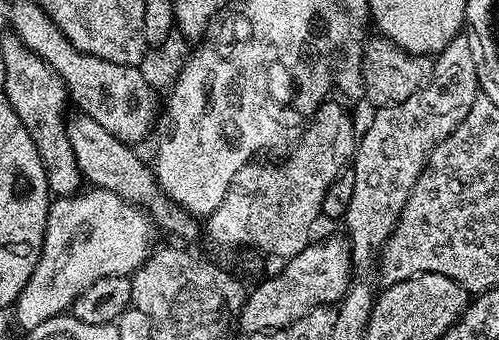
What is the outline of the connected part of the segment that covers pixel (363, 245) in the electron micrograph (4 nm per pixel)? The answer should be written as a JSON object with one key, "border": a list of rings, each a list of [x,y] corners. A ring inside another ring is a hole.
{"border":[[[467,34],[456,35],[450,45],[443,47],[435,56],[432,68],[432,78],[419,87],[414,94],[406,97],[393,107],[382,107],[375,112],[376,116],[368,123],[368,128],[363,128],[356,145],[356,154],[350,164],[354,173],[354,197],[350,197],[350,205],[346,209],[342,223],[348,226],[346,238],[352,248],[353,264],[377,262],[380,249],[392,235],[398,217],[414,189],[414,181],[422,173],[428,160],[428,154],[442,142],[470,113],[470,105],[478,97],[478,73],[476,72],[476,53],[474,43]]]}

